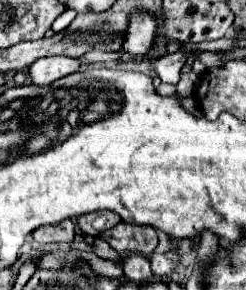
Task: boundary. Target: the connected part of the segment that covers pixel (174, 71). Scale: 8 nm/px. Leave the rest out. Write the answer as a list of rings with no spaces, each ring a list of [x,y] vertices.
[[[184,51],[168,53],[168,55],[160,57],[160,59],[156,59],[154,61],[154,69],[156,69],[158,77],[162,79],[162,83],[177,85],[178,79],[180,79],[180,71],[184,67],[184,61],[188,61],[190,55],[196,59],[196,53],[184,53]]]

